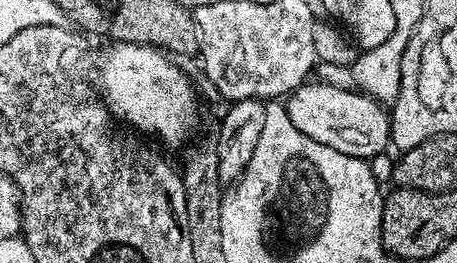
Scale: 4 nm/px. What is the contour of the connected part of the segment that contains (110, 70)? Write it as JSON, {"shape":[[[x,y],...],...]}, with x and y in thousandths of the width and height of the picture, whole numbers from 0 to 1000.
{"shape":[[[269,163],[247,183],[228,228],[228,350],[223,335],[223,376],[239,426],[300,506],[326,502],[368,548],[398,544],[427,494],[429,437],[442,407],[416,289],[411,304],[383,243],[387,232],[348,183]]]}

